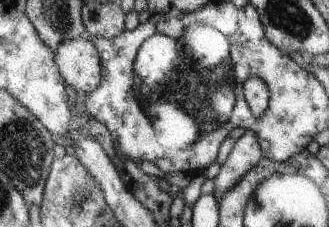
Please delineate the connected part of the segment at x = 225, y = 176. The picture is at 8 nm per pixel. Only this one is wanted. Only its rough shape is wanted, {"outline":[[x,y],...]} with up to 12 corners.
{"outline":[[254,132],[239,138],[216,178],[214,197],[228,192],[264,159]]}

